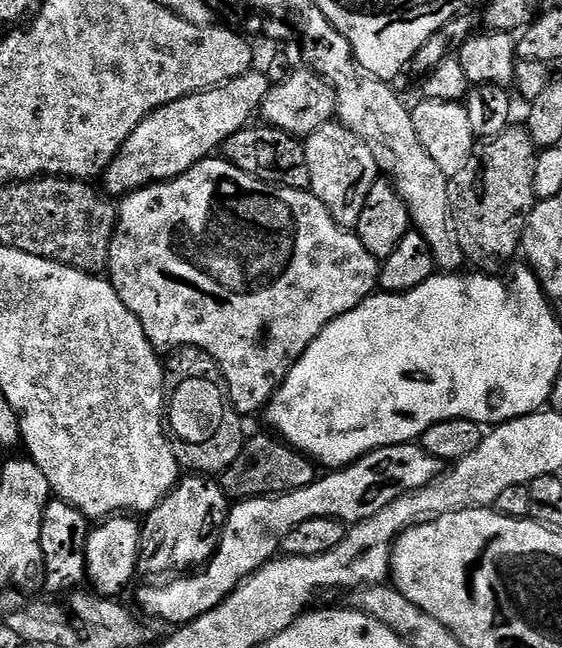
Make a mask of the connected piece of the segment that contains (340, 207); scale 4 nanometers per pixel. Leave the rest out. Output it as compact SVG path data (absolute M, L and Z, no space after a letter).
M339 122L323 124L314 134L303 141L306 150L306 166L310 166L310 182L308 188L330 210L334 222L349 230L355 229L358 218L362 218L362 206L366 206L366 198L370 195L370 186L378 179L378 169L374 162L374 154L370 154L370 146L362 142L350 130L346 130Z

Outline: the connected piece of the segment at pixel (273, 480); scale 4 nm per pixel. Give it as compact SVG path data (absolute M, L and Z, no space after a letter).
M249 435L242 446L242 454L230 462L230 466L219 477L221 486L229 501L256 500L260 496L281 496L302 486L310 486L318 478L318 468L309 456L302 455L297 448L291 448L275 435Z

